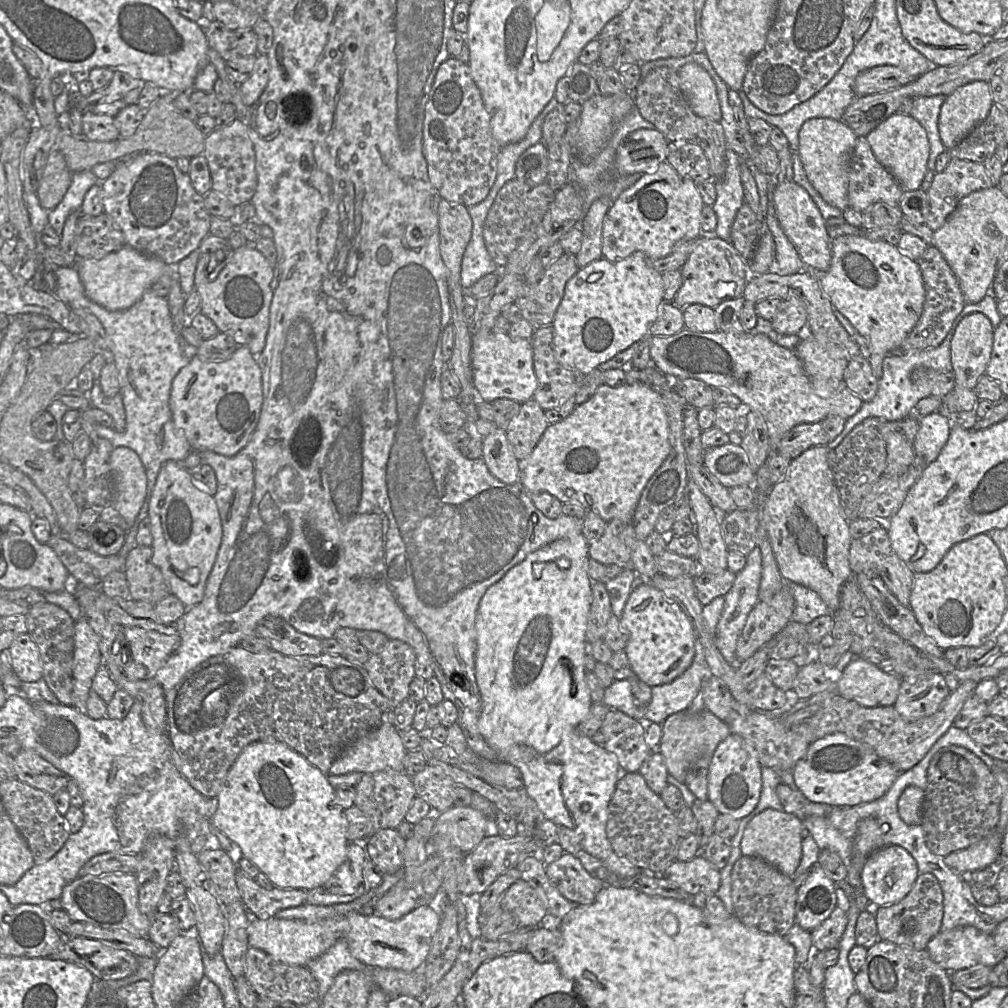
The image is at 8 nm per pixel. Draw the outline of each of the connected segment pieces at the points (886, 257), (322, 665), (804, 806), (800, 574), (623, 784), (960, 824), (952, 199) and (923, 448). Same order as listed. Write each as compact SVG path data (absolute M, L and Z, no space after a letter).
M845 235L832 241L829 269L815 273L832 305L866 338L868 361L879 379L883 359L899 348L922 314L926 293L919 265L897 246Z
M239 646L233 647L224 654L213 656L189 671L177 685L167 692L168 736L173 746L173 758L182 776L200 794L208 798L217 798L224 780L233 763L242 750L253 742L282 742L302 755L310 764L318 768L326 776L334 761L358 738L384 724L393 724L393 711L388 700L374 687L364 665L351 663L342 655L321 654L318 656L291 657L277 651L252 653Z
M784 783L777 786L776 792L782 803L783 811L794 814L802 821L811 815L829 815L834 807L825 803L811 802L800 790L793 791Z
M827 445L813 446L793 459L784 477L776 483L765 504L765 523L774 557L785 581L801 584L815 591L834 613L840 608L840 591L843 584L853 577L849 565L852 541L849 521L843 515L840 496L828 465Z
M639 772L622 773L608 807L606 834L617 856L643 869L643 872L663 874L677 860L681 837L676 813L671 811L647 785Z
M950 745L939 749L927 769L922 828L929 850L946 857L994 832L1000 815L1000 788L990 768L968 749Z
M951 158L946 168L935 174L932 185L927 191L930 212L926 225L933 232L939 230L956 209L960 200L972 192L991 187L994 187L994 184L982 163Z
M939 411L921 417L913 441L916 456L923 458L926 465L929 465L948 441L950 431L949 417Z

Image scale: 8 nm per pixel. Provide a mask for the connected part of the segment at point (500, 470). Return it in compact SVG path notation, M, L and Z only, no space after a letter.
M496 427L483 440L483 457L489 471L499 480L512 484L521 480L521 462L515 457L506 432Z

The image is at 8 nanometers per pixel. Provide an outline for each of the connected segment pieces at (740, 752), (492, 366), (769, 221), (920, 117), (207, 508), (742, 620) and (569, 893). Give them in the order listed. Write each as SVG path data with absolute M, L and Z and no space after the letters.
M730 733L718 744L708 768L708 799L719 814L740 820L755 809L762 788L761 768L757 751L742 736Z
M495 331L488 335L473 335L471 363L473 384L484 401L507 398L522 404L533 398L538 381L533 367L531 339L513 338L508 333Z
M776 175L769 177L766 226L771 232L775 241L775 257L769 272L776 273L781 276L786 276L809 271L809 268L801 260L794 245L784 234L778 221L773 201L773 192L776 185Z
M936 95L931 97L918 97L913 100L910 116L916 119L925 129L930 143L930 154L928 159L928 171L934 172L937 157L946 151L939 130L938 120L941 106L947 96Z
M166 461L157 476L148 516L152 534L152 562L160 569L170 593L188 607L199 604L222 541L217 503L180 462Z
M756 545L747 555L744 568L736 573L731 589L724 596L724 607L715 632L715 643L720 653L728 663L736 663L736 645L744 628L749 613L759 601L759 586L762 577L762 556Z
M566 852L546 865L546 873L559 892L575 904L592 904L606 885L589 873L575 855Z

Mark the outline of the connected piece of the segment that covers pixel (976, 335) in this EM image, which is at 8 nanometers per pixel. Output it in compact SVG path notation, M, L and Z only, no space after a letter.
M974 312L961 320L951 341L951 363L956 385L974 389L979 378L985 375L993 347L993 331L991 321L983 313Z

